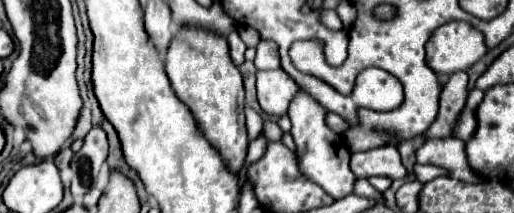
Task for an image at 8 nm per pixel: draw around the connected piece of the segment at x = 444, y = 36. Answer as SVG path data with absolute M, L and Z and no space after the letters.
M468 22L442 24L426 42L426 60L440 80L446 80L452 72L467 70L486 52L484 34Z

